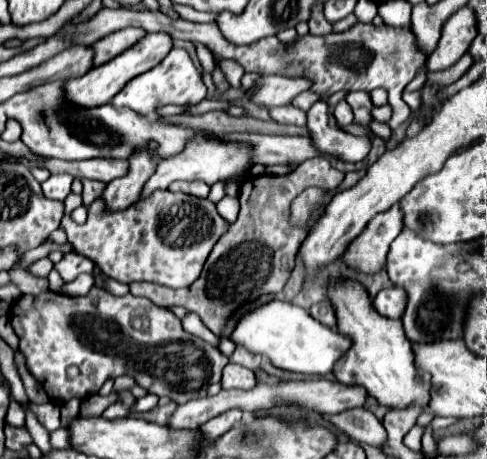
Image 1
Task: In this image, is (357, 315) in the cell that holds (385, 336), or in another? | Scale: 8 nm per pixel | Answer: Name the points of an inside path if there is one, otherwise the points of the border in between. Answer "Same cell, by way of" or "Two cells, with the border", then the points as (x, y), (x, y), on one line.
Same cell, by way of (371, 325)

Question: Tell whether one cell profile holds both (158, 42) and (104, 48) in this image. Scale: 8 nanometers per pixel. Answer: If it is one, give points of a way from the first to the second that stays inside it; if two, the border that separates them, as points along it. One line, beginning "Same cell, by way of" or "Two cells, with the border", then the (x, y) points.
Two cells, with the border (93, 67), (108, 63), (108, 61), (117, 57), (120, 53), (135, 45), (147, 32)

